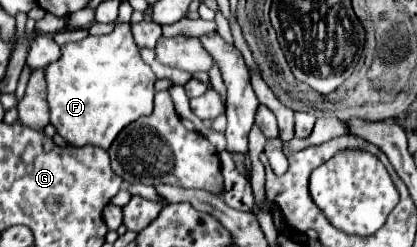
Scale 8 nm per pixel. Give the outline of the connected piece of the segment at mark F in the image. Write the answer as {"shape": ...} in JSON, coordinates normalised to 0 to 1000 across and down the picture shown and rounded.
{"shape":[[[285,97],[266,138],[252,146],[209,146],[189,170],[165,170],[146,186],[146,235],[108,267],[113,324],[113,421],[122,453],[122,502],[137,543],[151,551],[170,591],[242,591],[261,599],[276,551],[333,470],[362,462],[367,389],[372,389],[372,300],[338,243],[333,202],[314,154],[309,97]]]}

